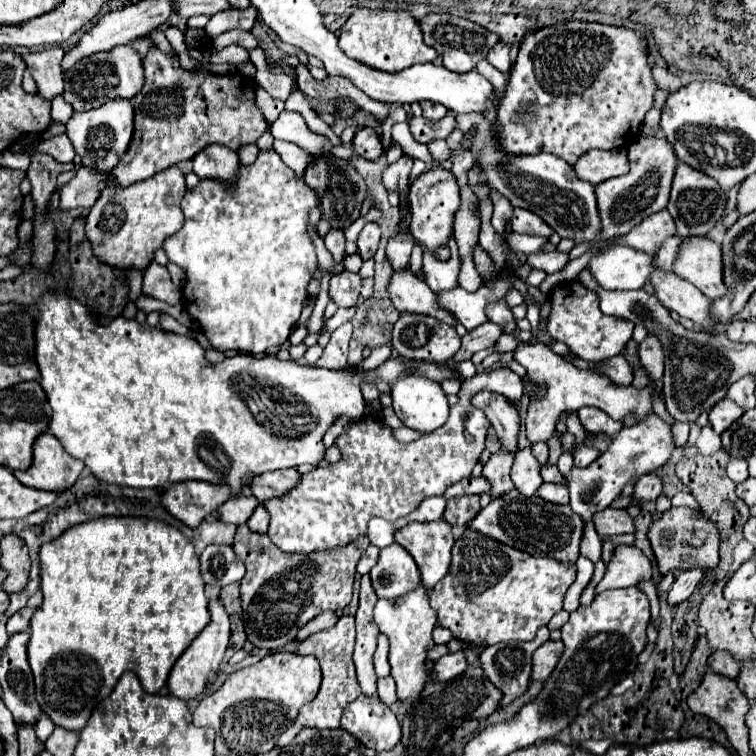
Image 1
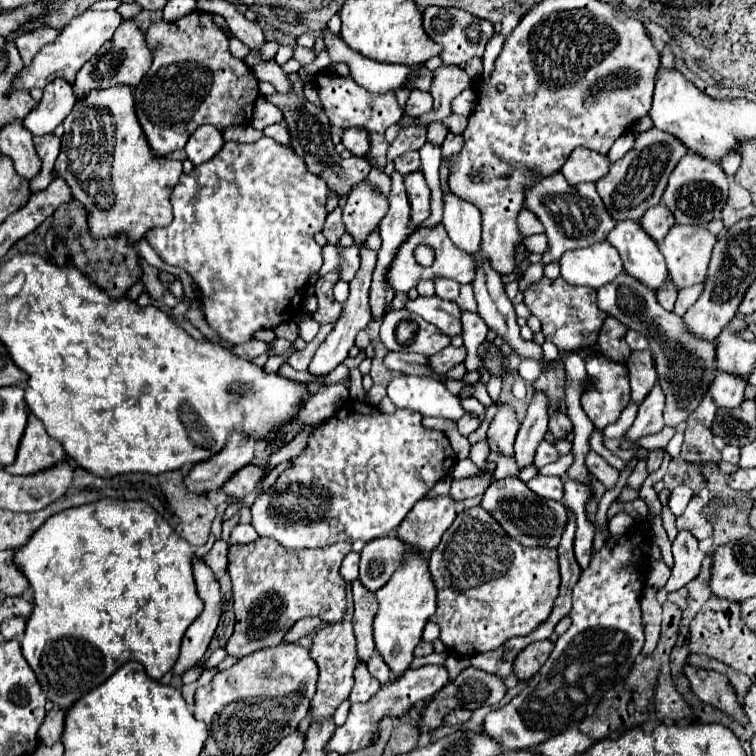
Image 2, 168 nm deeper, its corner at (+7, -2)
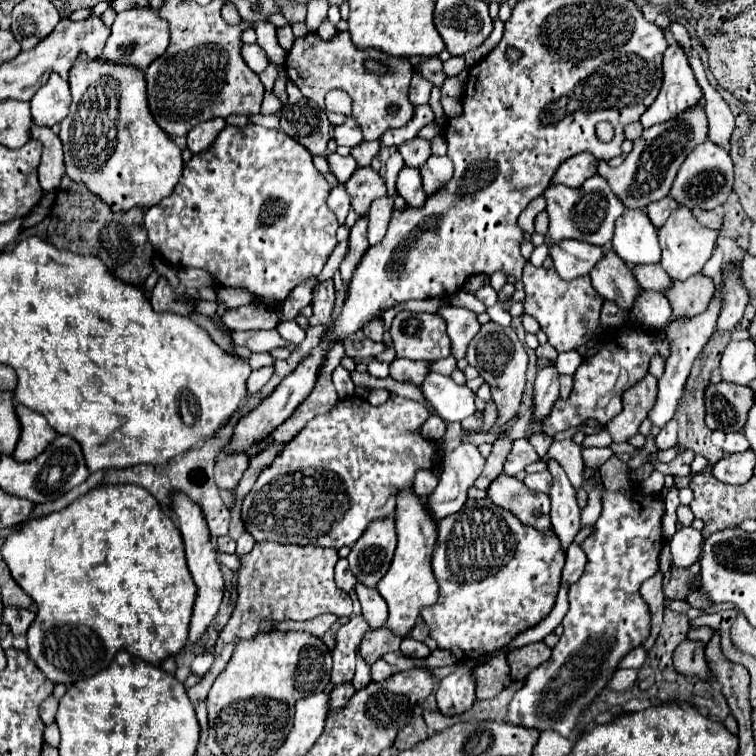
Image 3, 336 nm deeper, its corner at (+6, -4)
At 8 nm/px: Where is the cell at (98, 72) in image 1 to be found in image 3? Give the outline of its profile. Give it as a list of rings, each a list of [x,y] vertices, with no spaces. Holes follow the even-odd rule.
[[[128,9],[116,15],[112,25],[112,35],[106,41],[106,47],[98,59],[102,63],[122,63],[138,69],[146,69],[154,59],[158,59],[168,47],[168,23],[158,17],[154,9]]]

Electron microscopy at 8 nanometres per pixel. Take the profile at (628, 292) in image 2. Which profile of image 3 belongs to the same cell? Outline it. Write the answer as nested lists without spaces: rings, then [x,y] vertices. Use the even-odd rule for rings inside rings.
[[[614,251],[604,255],[604,259],[590,273],[590,279],[602,299],[612,301],[626,311],[634,307],[634,301],[642,293],[638,281],[634,281],[632,269],[618,255],[614,255]]]

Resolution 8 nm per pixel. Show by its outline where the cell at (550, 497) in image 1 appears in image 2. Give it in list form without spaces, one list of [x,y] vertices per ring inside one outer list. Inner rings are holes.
[[[535,475],[531,481],[527,481],[527,487],[537,493],[539,497],[545,499],[555,499],[561,501],[563,499],[563,481],[559,477],[543,477],[543,475]]]

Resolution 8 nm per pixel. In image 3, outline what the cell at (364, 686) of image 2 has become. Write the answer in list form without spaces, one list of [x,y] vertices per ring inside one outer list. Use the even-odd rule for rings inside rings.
[[[380,627],[376,631],[368,631],[362,639],[360,655],[366,661],[366,665],[372,667],[378,659],[382,659],[382,655],[386,655],[390,651],[398,651],[400,641],[402,639],[394,637],[386,627]]]

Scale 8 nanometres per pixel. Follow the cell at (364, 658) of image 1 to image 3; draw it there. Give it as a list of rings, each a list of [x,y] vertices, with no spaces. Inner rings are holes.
[[[356,583],[356,595],[362,605],[362,617],[366,619],[370,629],[378,629],[386,623],[388,617],[388,607],[386,601],[380,597],[380,593],[372,587],[366,587],[364,583]]]

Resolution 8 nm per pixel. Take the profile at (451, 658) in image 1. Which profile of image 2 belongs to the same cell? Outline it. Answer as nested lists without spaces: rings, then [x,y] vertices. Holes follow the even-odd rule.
[[[425,665],[419,669],[407,669],[401,673],[395,681],[389,681],[387,685],[381,685],[381,689],[367,701],[367,703],[353,703],[347,715],[347,721],[335,729],[333,737],[325,745],[325,753],[337,751],[339,755],[345,755],[349,751],[359,751],[369,747],[379,737],[379,723],[385,717],[401,717],[405,711],[413,707],[417,701],[431,699],[437,691],[441,691],[447,685],[447,669],[443,665]]]

